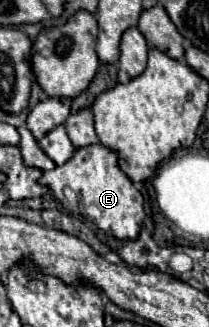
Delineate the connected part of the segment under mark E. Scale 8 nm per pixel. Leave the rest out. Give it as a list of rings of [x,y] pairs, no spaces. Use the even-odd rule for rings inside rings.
[[[26,127],[18,129],[20,133],[20,151],[22,151],[22,161],[28,167],[42,169],[40,183],[52,189],[54,197],[64,205],[80,209],[84,217],[94,221],[104,233],[116,237],[116,239],[136,239],[140,233],[140,223],[144,219],[144,197],[140,191],[132,185],[132,181],[124,175],[124,171],[118,167],[118,157],[112,153],[112,149],[104,145],[88,145],[84,149],[76,149],[72,159],[68,159],[62,167],[56,167],[52,159],[44,157],[40,153],[38,141],[28,133]],[[52,169],[52,171],[50,171]]]

